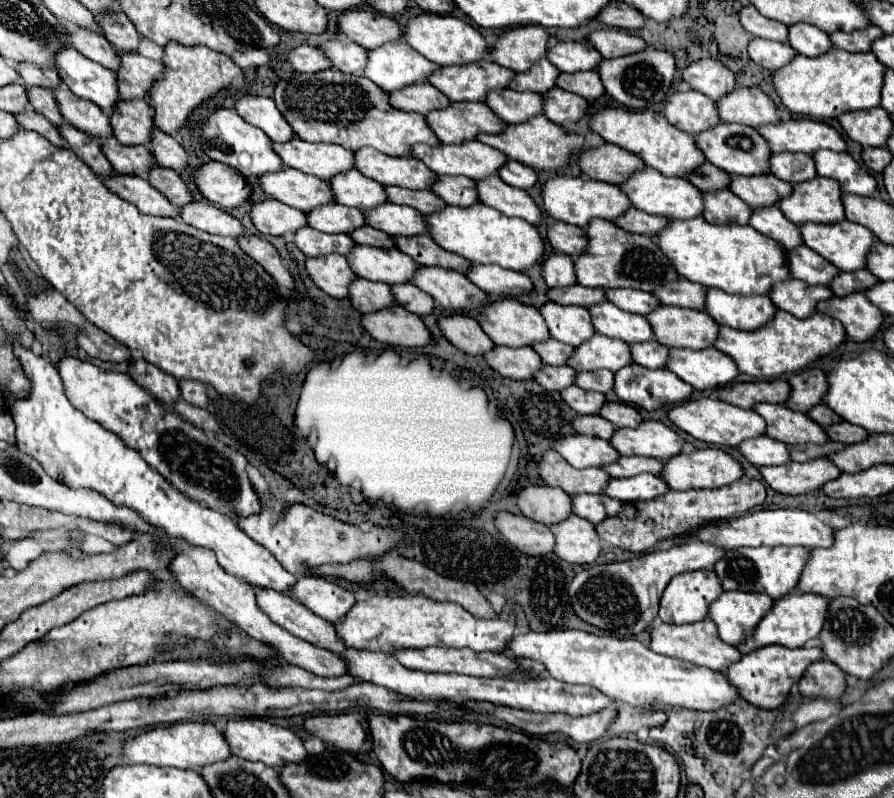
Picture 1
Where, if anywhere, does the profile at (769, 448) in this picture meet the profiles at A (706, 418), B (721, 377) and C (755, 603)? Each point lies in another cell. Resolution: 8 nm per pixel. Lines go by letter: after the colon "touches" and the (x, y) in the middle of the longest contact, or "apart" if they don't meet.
A: touches (749, 438)
B: apart
C: apart

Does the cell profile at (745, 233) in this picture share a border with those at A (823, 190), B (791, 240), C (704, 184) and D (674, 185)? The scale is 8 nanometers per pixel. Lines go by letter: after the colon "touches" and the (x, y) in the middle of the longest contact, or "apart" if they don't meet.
A: apart
B: touches (767, 236)
C: apart
D: touches (684, 219)

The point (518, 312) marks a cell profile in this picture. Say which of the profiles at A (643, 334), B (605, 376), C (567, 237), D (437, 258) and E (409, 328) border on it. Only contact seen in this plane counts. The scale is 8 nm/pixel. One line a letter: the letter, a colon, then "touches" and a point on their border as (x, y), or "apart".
A: apart
B: apart
C: apart
D: apart
E: apart

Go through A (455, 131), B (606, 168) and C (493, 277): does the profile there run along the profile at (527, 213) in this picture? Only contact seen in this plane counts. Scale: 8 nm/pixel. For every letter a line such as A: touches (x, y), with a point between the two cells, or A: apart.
A: apart
B: apart
C: apart

